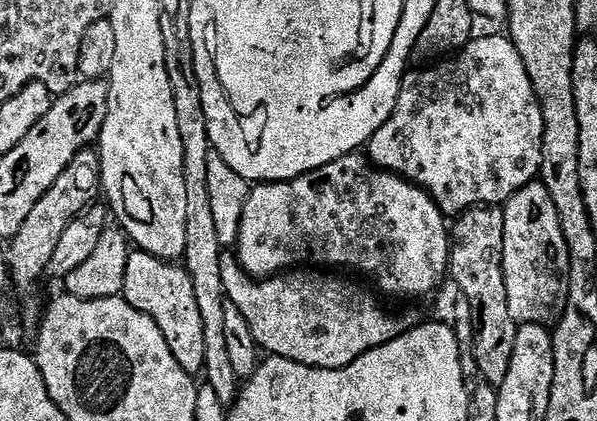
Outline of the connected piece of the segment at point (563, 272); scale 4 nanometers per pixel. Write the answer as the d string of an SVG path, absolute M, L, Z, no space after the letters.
M535 179L520 187L504 205L504 283L508 287L508 311L519 325L557 326L570 294L570 256L560 227L560 215L548 187Z

